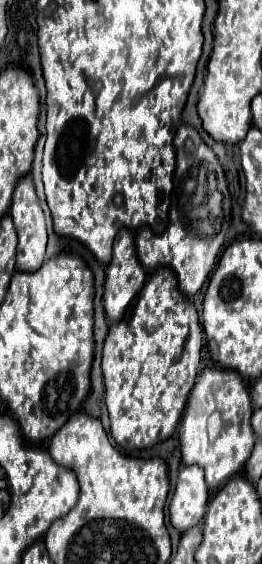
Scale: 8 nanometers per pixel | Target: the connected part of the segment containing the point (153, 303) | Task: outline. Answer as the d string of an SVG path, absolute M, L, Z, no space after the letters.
M155 270L147 276L143 290L129 306L121 322L111 324L103 344L103 378L105 378L105 404L111 418L111 436L125 450L143 450L167 440L187 402L187 396L197 378L203 351L203 330L199 324L197 308L193 302L179 292L175 274L171 270Z

